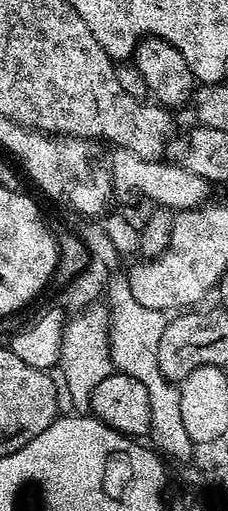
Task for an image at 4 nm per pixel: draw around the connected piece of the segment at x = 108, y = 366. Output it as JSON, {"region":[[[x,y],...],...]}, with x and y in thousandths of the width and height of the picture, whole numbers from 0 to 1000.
{"region":[[[417,591],[338,613],[307,628],[289,628],[272,648],[263,701],[254,705],[285,755],[311,779],[316,798],[333,808],[390,806],[404,763],[482,736],[504,724],[496,703],[482,699],[478,622],[487,616],[474,597]]]}

